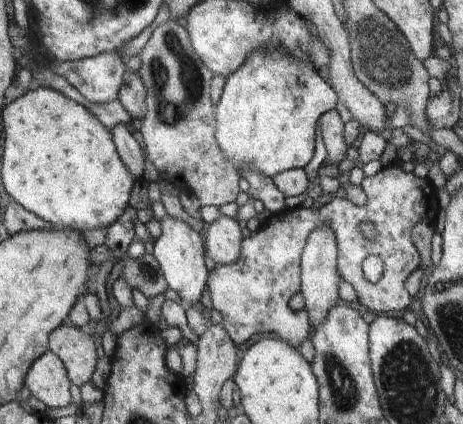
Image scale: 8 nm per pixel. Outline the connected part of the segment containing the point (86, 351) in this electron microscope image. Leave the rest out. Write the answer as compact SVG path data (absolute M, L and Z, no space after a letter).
M69 322L50 333L49 351L62 361L70 382L79 388L94 375L98 361L96 341L95 336Z

